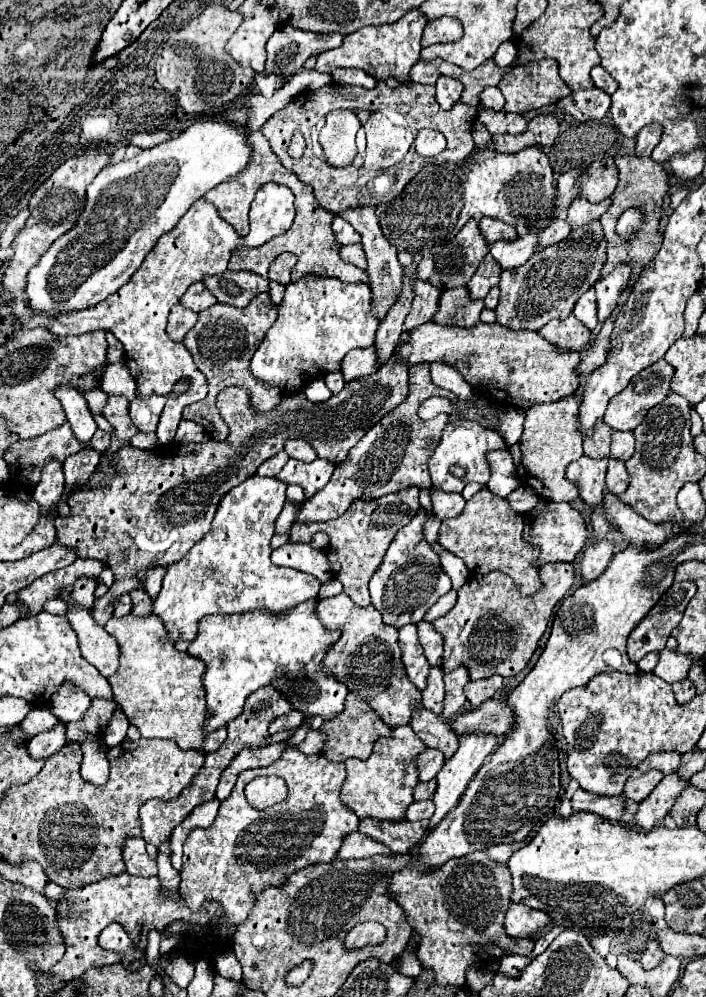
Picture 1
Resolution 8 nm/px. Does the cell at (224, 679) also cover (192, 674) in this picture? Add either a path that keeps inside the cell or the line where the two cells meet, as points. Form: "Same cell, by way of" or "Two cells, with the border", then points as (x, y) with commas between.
Two cells, with the border (206, 734), (204, 731), (204, 727), (207, 719), (208, 706), (205, 699), (206, 693), (203, 687), (203, 677), (207, 675)

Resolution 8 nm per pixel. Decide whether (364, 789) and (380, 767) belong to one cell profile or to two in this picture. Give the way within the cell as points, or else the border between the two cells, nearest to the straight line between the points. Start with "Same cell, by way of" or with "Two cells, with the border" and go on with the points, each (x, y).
Same cell, by way of (369, 774)

